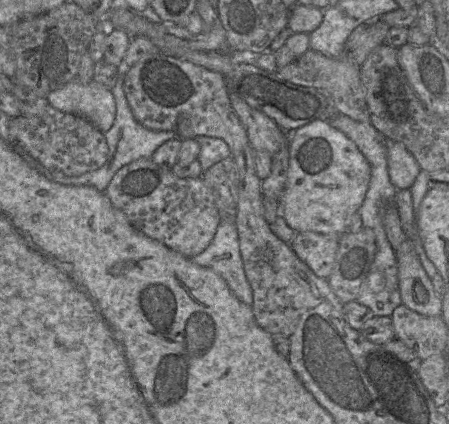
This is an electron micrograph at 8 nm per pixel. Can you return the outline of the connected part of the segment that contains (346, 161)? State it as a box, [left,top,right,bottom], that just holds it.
[280,119,370,236]

